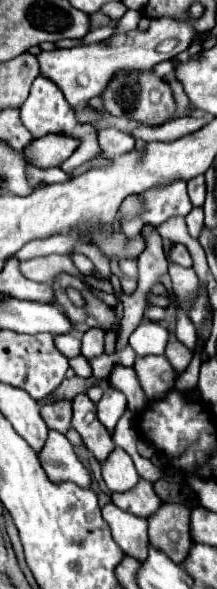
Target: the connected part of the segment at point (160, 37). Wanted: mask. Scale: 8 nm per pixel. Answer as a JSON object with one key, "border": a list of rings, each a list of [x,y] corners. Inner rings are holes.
{"border":[[[156,18],[150,20],[150,28],[146,32],[132,30],[128,34],[112,36],[106,44],[90,44],[90,46],[76,46],[76,48],[64,48],[64,50],[52,50],[38,54],[40,72],[46,74],[50,80],[62,88],[66,100],[74,108],[82,108],[88,104],[90,98],[100,96],[102,90],[106,90],[106,84],[110,84],[110,78],[118,74],[118,70],[152,70],[156,64],[176,58],[182,54],[190,42],[194,40],[196,30],[190,24],[184,24],[174,18]]]}

